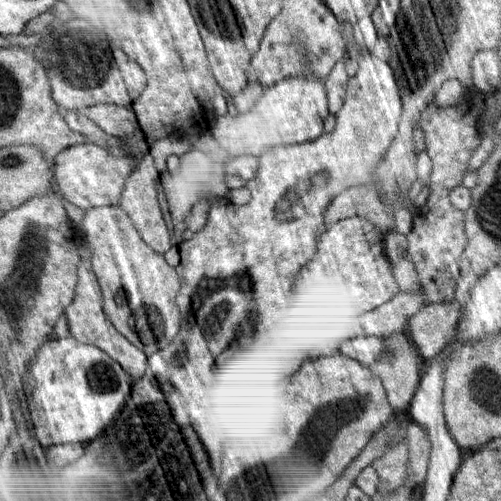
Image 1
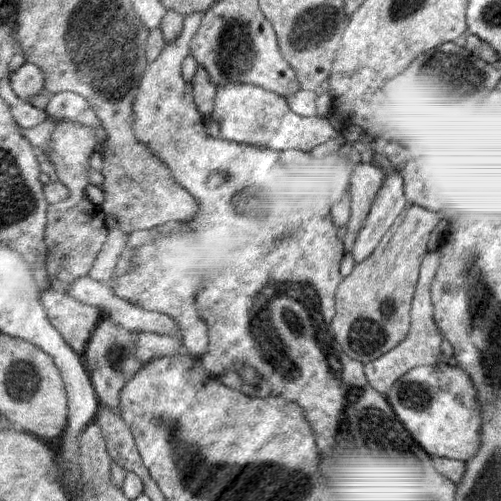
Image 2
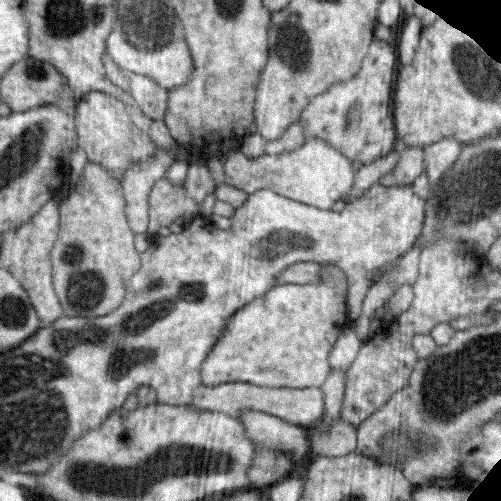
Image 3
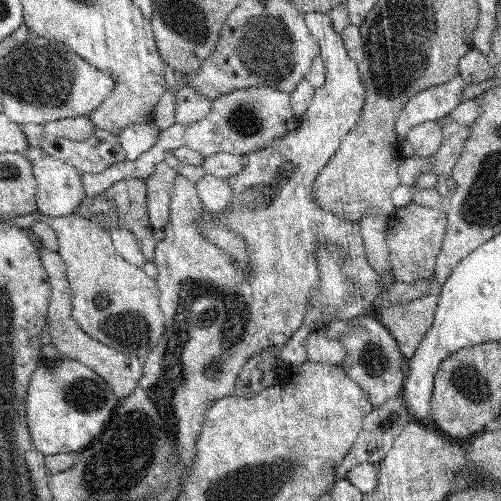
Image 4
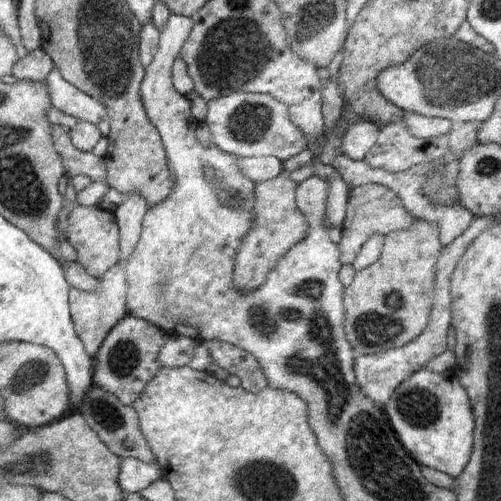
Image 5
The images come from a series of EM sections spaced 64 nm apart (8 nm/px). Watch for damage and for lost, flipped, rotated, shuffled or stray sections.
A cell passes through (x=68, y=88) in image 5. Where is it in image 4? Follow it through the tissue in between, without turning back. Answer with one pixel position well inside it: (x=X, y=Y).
(x=428, y=106)

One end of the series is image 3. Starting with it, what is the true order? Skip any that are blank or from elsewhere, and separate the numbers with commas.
3, 1, 2, 4, 5

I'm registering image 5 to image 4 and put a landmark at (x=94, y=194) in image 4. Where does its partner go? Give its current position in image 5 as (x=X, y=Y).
(x=400, y=194)

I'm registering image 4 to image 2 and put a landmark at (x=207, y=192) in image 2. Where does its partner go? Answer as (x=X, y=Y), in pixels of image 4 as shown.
(x=297, y=182)

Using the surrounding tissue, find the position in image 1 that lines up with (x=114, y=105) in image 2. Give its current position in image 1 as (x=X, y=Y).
(x=412, y=98)

